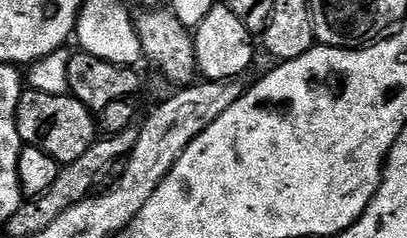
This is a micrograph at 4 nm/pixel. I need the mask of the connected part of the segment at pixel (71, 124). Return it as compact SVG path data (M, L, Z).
M30 88L22 92L17 108L17 130L25 145L47 151L61 166L79 159L99 137L99 125L94 114L79 99L71 95L45 94Z

